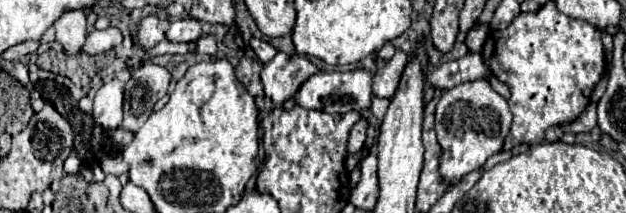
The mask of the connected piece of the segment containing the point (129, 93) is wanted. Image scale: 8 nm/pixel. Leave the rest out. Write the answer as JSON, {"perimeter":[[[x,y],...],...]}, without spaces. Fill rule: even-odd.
{"perimeter":[[[146,63],[136,69],[124,89],[124,121],[122,129],[138,133],[154,111],[154,103],[166,95],[170,85],[170,73],[160,67]]]}

